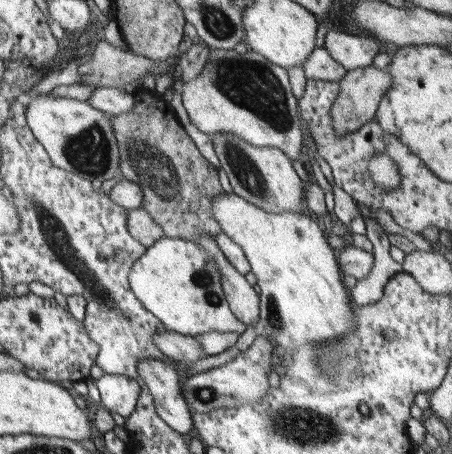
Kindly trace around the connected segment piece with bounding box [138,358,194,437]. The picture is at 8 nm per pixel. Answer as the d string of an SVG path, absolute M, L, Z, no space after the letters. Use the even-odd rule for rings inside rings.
M141 358L138 372L143 378L142 384L146 384L149 394L154 398L154 408L160 420L184 436L193 434L192 411L180 394L178 373L172 363L162 362L157 358Z

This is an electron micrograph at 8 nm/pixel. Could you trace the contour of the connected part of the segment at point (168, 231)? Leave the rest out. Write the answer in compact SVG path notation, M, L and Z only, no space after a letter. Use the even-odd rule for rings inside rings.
M140 87L135 94L135 107L126 114L111 117L114 134L120 147L120 168L124 178L138 184L142 190L142 208L162 227L166 237L194 241L201 234L210 234L214 239L222 234L222 227L212 214L214 197L224 195L218 179L218 169L206 160L191 136L184 130L170 103L155 91Z

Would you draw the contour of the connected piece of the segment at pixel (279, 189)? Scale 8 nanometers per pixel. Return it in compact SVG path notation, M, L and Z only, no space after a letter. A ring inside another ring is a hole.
M229 132L212 134L214 150L226 172L232 190L244 201L266 212L304 212L305 183L298 177L291 160L275 146L252 146Z

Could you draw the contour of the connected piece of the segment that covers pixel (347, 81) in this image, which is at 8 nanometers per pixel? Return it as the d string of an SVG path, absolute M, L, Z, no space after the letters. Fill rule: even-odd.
M364 67L347 71L346 76L338 80L340 83L340 92L337 100L331 106L331 119L335 131L341 135L356 131L366 122L375 118L381 98L390 90L393 76L384 69Z

